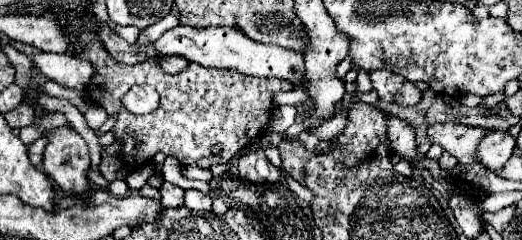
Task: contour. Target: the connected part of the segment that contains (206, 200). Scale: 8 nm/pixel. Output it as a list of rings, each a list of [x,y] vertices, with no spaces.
[[[187,190],[187,192],[185,192],[185,206],[187,206],[189,210],[211,212],[211,204],[213,204],[213,200],[211,200],[207,194],[199,192],[199,190]]]

